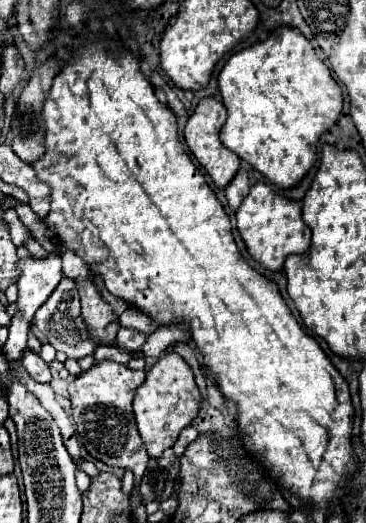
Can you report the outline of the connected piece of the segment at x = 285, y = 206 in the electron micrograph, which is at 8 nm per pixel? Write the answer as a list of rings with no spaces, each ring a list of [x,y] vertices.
[[[255,182],[235,212],[237,230],[247,244],[249,254],[269,270],[281,270],[289,254],[305,254],[311,242],[311,230],[301,218],[301,204],[277,194],[265,182]]]

